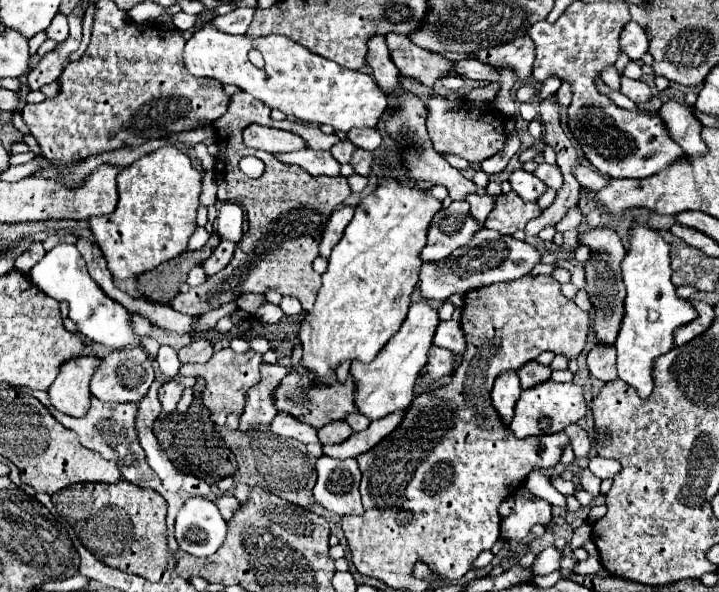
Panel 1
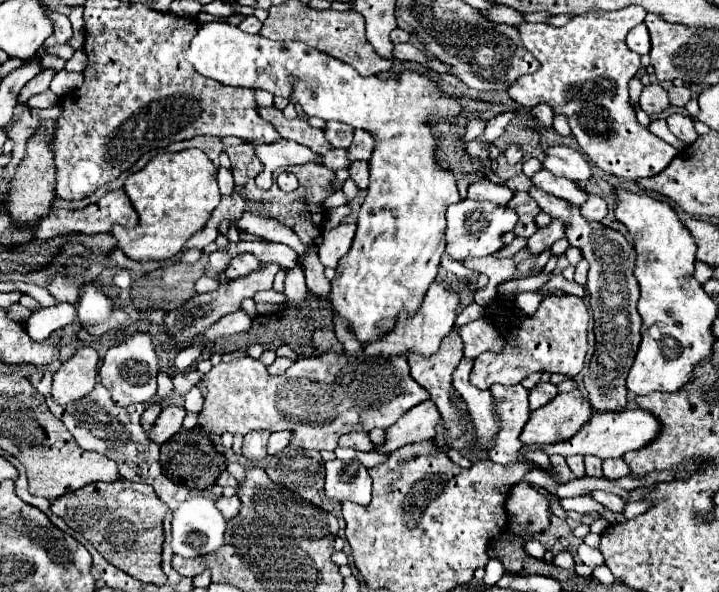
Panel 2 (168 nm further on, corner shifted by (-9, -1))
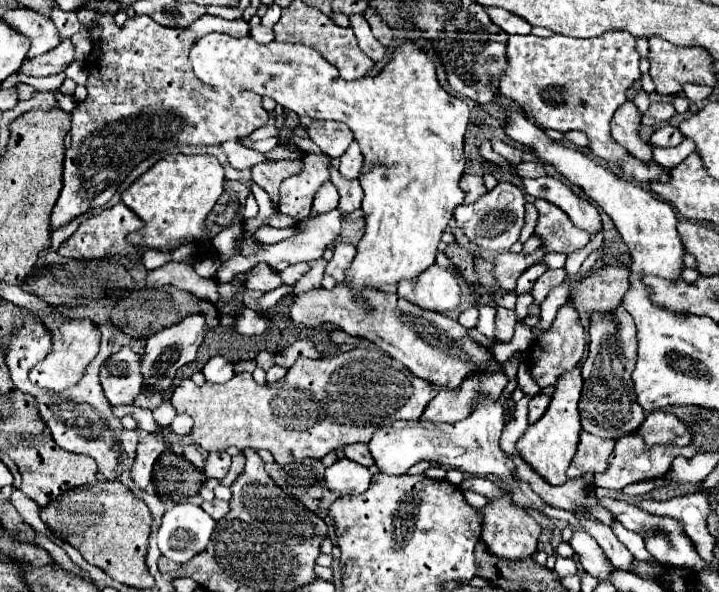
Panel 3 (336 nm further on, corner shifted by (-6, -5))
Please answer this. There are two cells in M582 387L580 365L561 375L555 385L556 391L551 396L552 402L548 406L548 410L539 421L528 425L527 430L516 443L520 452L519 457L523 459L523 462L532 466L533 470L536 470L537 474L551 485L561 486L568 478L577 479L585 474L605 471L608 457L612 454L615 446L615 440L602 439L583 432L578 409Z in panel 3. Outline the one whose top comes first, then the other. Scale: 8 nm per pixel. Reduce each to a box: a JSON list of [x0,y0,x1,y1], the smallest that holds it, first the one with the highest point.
[[516,365,583,486],[567,433,615,479]]

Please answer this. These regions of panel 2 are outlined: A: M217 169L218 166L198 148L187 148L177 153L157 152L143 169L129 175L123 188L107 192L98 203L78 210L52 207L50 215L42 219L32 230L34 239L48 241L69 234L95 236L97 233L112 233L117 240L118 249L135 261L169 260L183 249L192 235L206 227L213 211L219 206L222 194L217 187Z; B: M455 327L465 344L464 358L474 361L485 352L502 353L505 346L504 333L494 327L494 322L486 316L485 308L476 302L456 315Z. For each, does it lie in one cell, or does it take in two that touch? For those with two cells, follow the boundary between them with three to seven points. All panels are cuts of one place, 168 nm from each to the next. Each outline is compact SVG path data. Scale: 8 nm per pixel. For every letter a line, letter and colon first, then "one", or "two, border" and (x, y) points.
A: two, border (122, 188), (138, 214), (138, 222), (131, 227), (117, 223), (111, 229), (112, 232)
B: two, border (486, 316), (471, 321), (457, 327)

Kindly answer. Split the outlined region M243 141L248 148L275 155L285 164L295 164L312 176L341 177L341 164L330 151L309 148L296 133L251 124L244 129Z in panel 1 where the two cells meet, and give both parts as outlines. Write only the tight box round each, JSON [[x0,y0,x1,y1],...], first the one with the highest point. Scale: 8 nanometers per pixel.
[[243,124,308,155],[276,148,341,177]]

